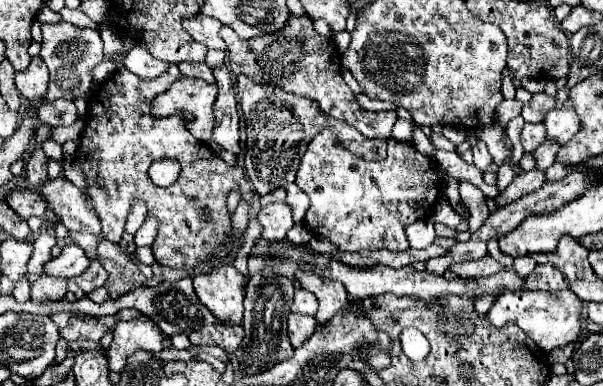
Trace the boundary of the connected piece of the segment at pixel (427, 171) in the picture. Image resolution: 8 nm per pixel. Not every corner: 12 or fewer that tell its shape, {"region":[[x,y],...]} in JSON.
{"region":[[320,132],[296,174],[314,234],[410,248],[440,194],[434,160],[390,138],[368,162]]}

